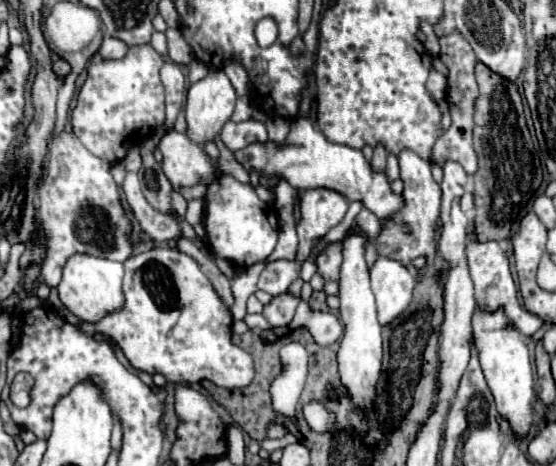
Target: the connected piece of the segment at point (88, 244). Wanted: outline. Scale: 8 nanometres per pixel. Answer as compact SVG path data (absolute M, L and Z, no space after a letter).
M63 131L49 143L49 163L45 171L43 185L39 187L39 219L49 237L47 257L41 269L43 283L57 287L63 263L77 251L113 261L129 259L131 223L125 217L121 191L111 177L111 165L95 157L73 133Z

